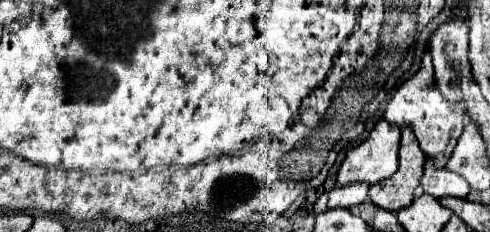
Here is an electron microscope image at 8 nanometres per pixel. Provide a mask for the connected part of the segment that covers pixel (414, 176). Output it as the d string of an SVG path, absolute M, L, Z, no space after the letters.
M412 126L402 128L400 138L400 166L392 178L376 182L370 186L372 204L396 212L410 206L414 200L414 190L420 184L420 174L424 174L424 152L412 134Z

